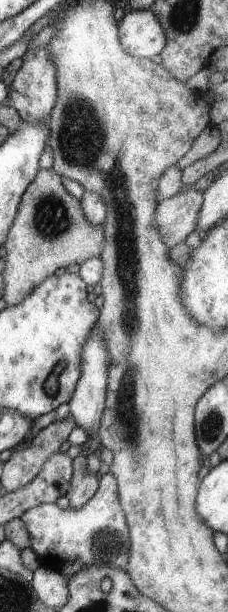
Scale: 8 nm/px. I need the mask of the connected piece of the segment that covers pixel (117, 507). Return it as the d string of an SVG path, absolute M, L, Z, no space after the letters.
M109 469L103 470L99 481L99 491L80 509L70 507L61 509L56 503L40 504L28 508L20 519L32 537L30 548L36 553L40 563L57 569L67 583L83 568L94 564L109 565L123 570L127 567L130 547L129 525L118 497L116 476Z

